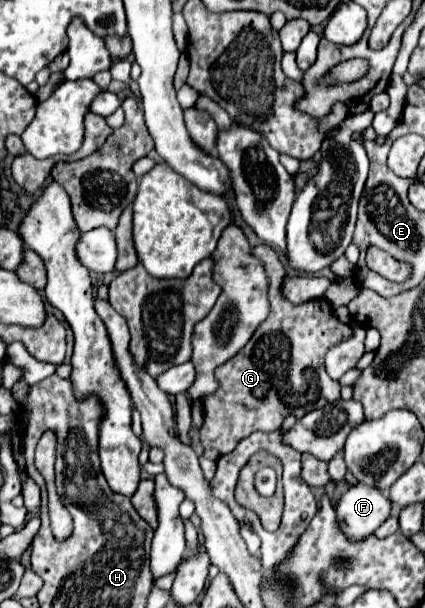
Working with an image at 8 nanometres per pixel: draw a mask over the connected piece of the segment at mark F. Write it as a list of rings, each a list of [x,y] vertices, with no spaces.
[[[366,483],[350,487],[336,507],[340,527],[352,541],[374,533],[390,517],[390,511],[392,501],[378,487]]]

